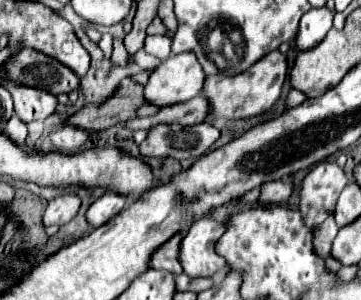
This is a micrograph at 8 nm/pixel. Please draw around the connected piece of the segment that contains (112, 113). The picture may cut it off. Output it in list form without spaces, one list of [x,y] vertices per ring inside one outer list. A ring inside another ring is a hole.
[[[126,77],[120,81],[110,99],[106,99],[104,103],[84,105],[78,113],[68,117],[66,123],[74,123],[88,133],[98,133],[116,123],[124,123],[130,117],[136,117],[136,109],[140,105],[144,105],[142,85]]]

